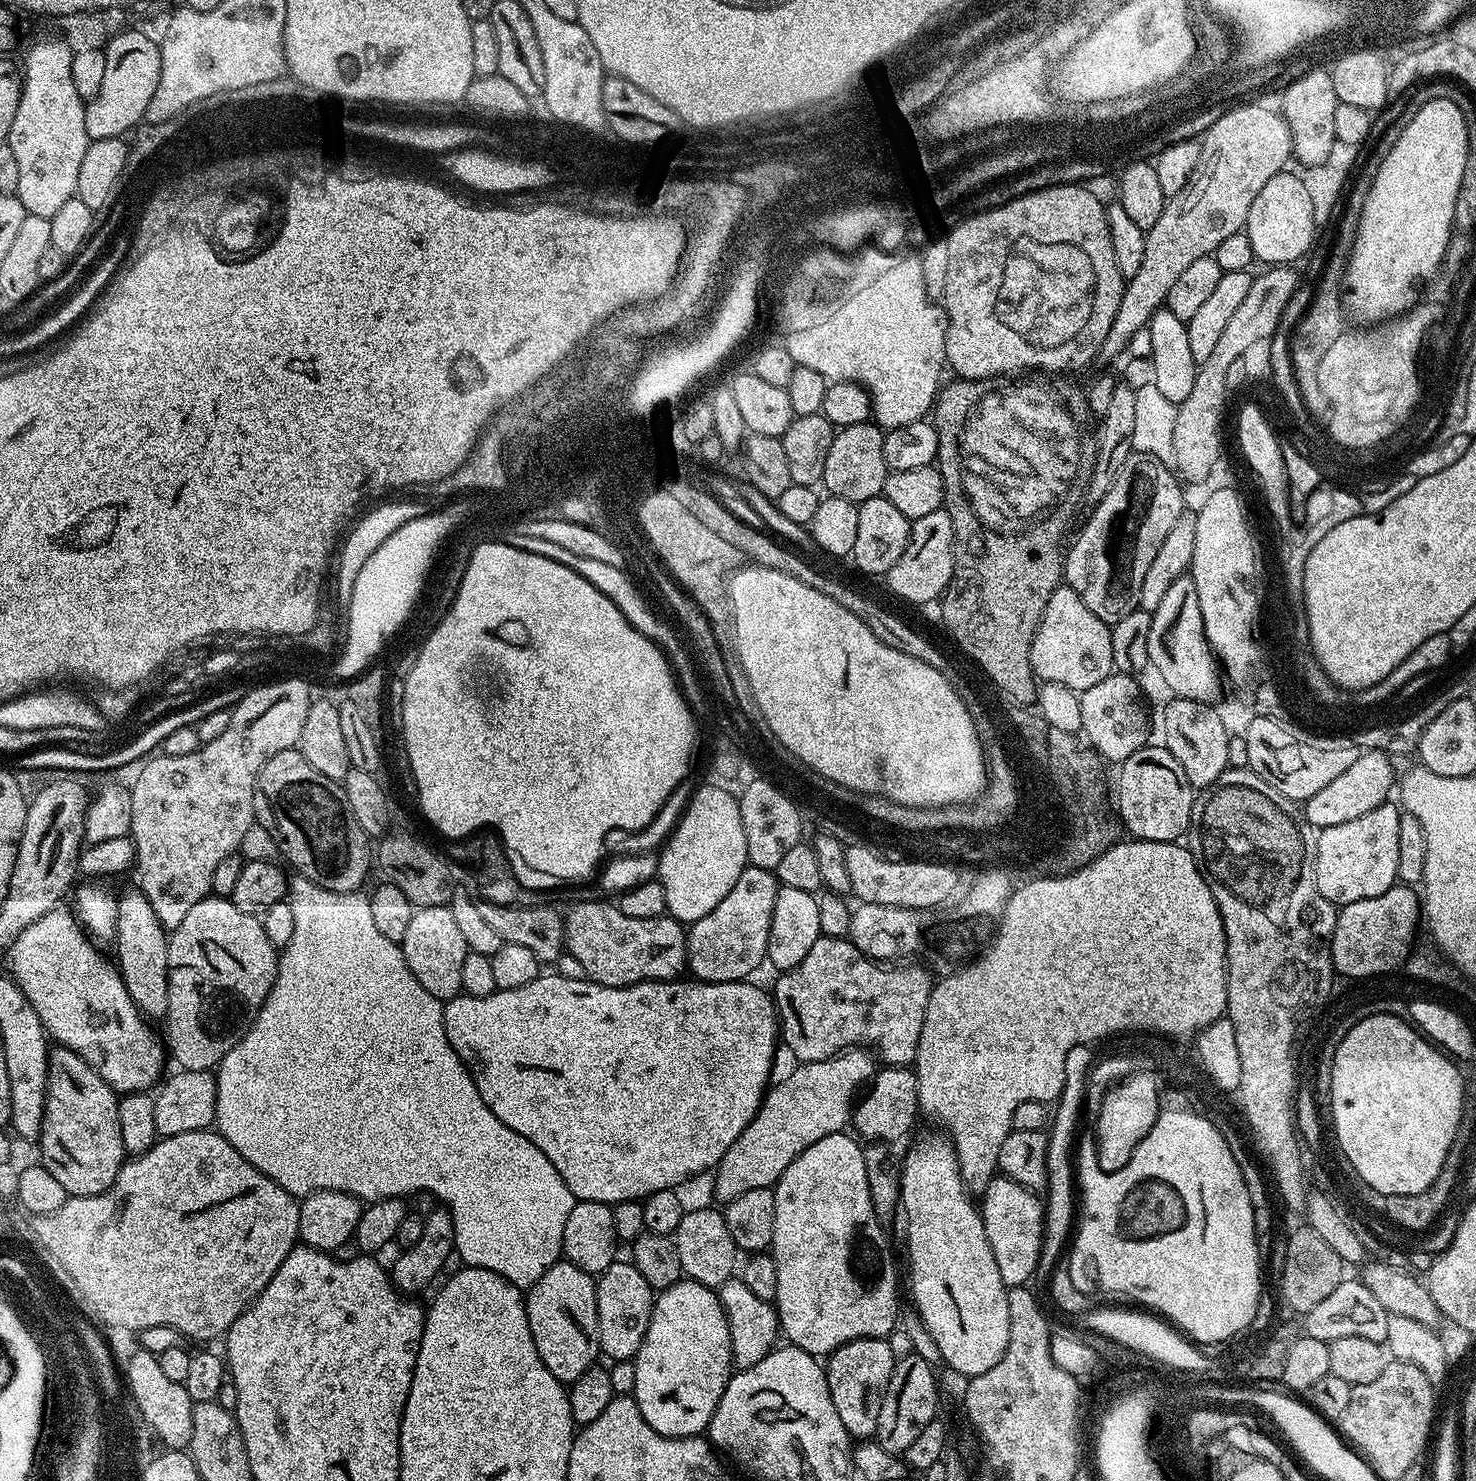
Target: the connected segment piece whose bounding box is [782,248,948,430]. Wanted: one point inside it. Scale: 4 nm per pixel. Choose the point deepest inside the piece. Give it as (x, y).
(889, 336)

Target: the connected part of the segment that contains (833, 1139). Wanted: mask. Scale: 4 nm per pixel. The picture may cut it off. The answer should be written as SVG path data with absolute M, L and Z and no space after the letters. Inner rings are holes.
M847 1131L835 1132L826 1138L814 1142L810 1150L802 1150L790 1166L780 1176L780 1181L774 1186L774 1238L770 1255L778 1270L778 1294L774 1301L777 1316L780 1318L780 1332L789 1345L806 1350L812 1356L824 1358L834 1350L838 1350L846 1342L854 1342L862 1338L887 1338L892 1335L902 1312L900 1296L896 1293L896 1264L888 1253L888 1236L885 1225L876 1219L871 1206L869 1183L866 1178L866 1163L863 1158L864 1149L861 1141Z

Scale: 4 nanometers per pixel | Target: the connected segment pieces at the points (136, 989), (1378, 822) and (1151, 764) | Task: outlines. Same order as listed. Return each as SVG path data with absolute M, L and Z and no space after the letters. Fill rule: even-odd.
M139 890L120 892L116 901L116 938L114 941L116 956L114 963L120 973L122 982L134 1002L134 1006L149 1021L163 1021L168 1014L168 936L166 930L158 922L158 914L154 914L154 906Z
M1379 804L1358 818L1350 818L1350 822L1338 822L1329 828L1319 829L1316 838L1316 881L1318 890L1322 890L1322 898L1343 906L1382 894L1397 883L1401 809L1393 804Z
M1149 743L1130 754L1119 765L1120 777L1116 780L1116 808L1120 811L1120 820L1129 837L1137 840L1149 840L1150 842L1176 842L1181 839L1180 835L1189 831L1192 823L1192 801L1194 789L1192 783L1186 778L1186 770L1178 766L1178 758L1170 754L1167 748L1159 743Z

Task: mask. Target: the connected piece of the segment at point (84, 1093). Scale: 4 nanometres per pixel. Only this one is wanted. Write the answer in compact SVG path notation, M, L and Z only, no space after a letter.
M53 1047L48 1054L46 1102L38 1141L39 1163L69 1196L102 1194L114 1182L126 1153L118 1130L118 1096L108 1084L69 1048Z

